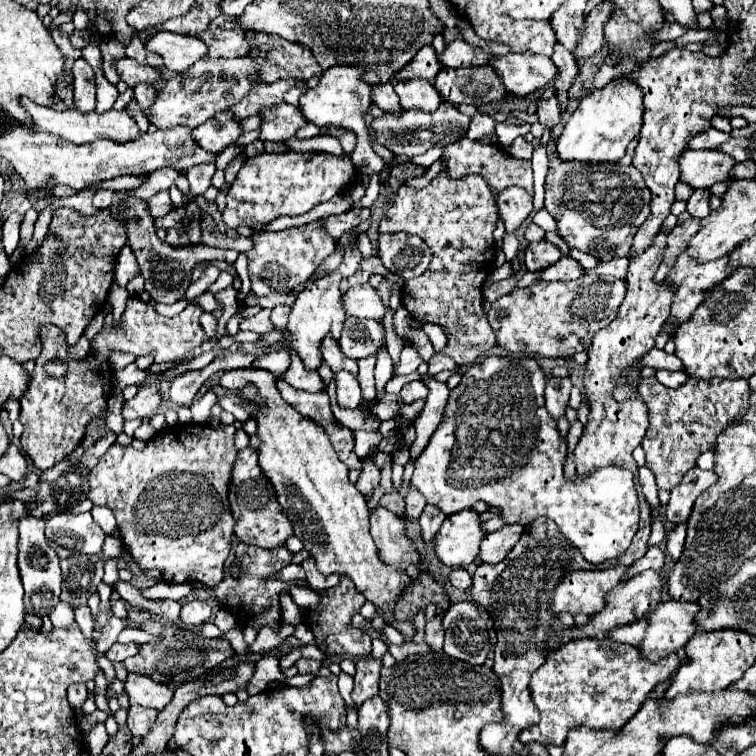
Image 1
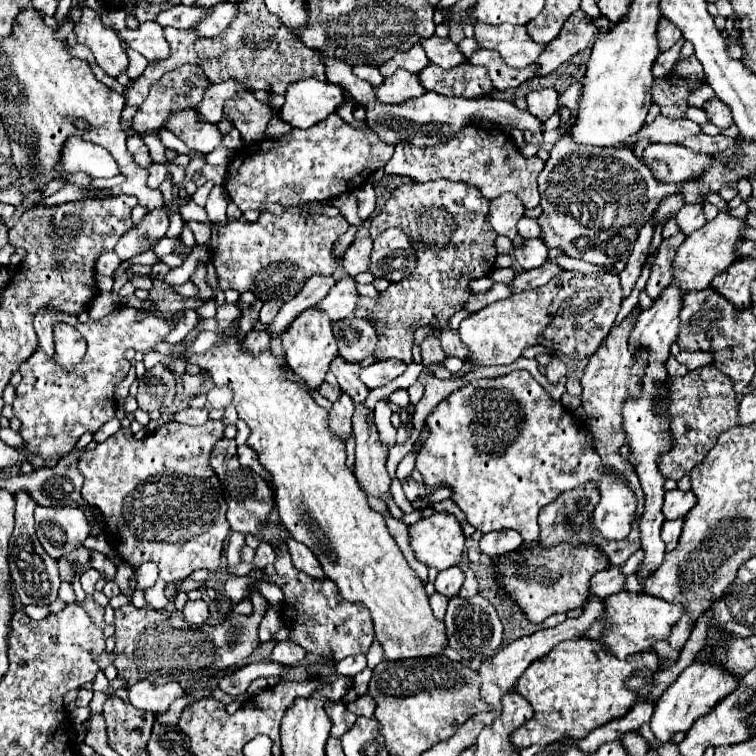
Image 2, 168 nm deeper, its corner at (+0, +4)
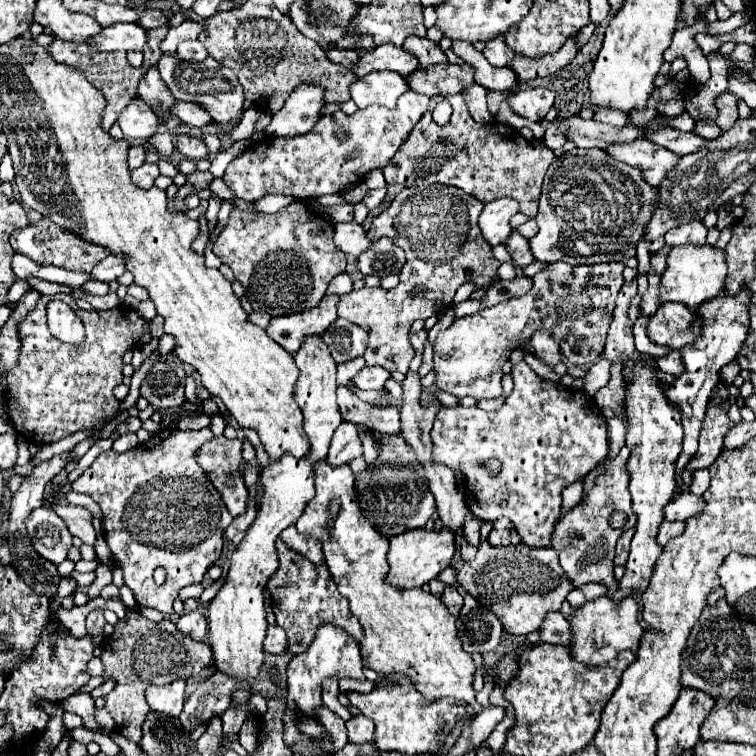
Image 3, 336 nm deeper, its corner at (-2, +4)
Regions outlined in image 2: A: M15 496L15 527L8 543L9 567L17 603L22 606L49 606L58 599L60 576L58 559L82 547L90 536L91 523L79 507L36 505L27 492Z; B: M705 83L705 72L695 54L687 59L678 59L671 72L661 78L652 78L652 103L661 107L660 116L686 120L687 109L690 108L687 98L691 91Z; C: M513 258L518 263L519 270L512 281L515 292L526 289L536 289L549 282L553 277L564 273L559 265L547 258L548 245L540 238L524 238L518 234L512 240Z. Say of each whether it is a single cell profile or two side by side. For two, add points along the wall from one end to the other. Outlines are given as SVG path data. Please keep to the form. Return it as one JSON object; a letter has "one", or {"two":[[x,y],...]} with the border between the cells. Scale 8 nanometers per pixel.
{"A":{"two":[[36,505],[33,510],[35,535],[44,549],[57,560]]},"B":"one","C":{"two":[[548,260],[534,268],[519,269]]}}

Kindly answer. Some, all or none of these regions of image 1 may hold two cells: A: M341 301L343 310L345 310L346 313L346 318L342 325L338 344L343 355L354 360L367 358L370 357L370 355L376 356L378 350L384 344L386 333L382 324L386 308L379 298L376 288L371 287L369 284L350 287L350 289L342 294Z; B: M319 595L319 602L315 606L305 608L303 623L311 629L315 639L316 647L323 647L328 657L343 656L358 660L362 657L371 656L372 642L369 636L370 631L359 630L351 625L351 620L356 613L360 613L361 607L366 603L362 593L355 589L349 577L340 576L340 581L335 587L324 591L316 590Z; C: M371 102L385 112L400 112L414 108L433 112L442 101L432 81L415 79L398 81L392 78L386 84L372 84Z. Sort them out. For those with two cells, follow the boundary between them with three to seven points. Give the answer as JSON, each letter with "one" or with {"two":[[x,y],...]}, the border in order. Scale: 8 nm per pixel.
{"A":{"two":[[346,316],[370,317],[381,322]]},"B":"one","C":{"two":[[391,82],[390,84],[398,97],[398,103],[402,109]]}}

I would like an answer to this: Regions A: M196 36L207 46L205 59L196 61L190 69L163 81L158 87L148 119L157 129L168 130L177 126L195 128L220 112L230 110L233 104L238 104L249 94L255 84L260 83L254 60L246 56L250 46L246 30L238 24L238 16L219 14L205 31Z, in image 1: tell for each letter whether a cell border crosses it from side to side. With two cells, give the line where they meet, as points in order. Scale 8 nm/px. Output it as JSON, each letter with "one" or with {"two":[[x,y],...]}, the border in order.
{"A":{"two":[[245,56],[225,57],[205,59]]}}

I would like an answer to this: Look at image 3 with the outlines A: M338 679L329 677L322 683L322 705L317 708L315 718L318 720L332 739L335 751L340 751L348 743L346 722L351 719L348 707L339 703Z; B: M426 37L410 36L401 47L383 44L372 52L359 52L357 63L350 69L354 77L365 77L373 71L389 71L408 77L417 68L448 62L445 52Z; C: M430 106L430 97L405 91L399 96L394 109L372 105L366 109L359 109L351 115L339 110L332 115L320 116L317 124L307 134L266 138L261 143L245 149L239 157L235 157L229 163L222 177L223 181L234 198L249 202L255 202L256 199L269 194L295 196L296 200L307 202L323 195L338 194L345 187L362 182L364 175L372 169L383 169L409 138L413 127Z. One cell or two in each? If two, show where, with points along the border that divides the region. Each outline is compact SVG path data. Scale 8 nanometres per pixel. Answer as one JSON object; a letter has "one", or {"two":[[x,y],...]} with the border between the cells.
{"A":{"two":[[322,704],[334,712],[346,721]]},"B":{"two":[[401,46],[417,60],[418,67]]},"C":"one"}

